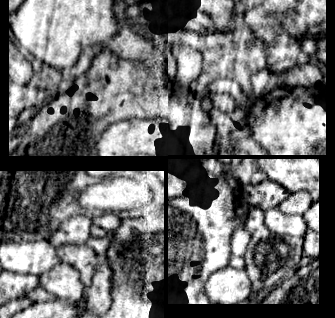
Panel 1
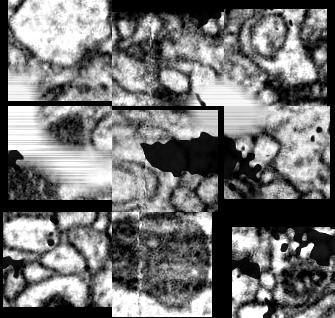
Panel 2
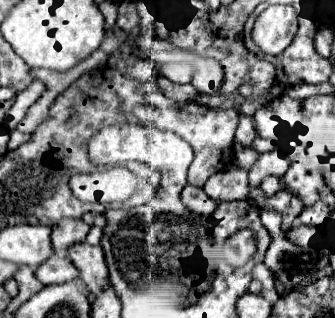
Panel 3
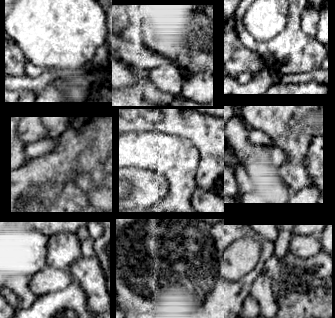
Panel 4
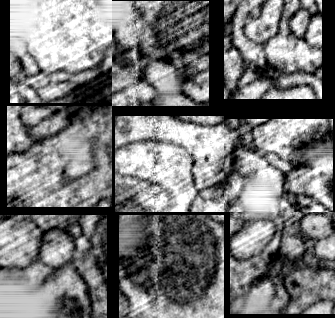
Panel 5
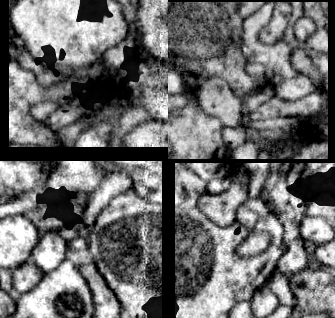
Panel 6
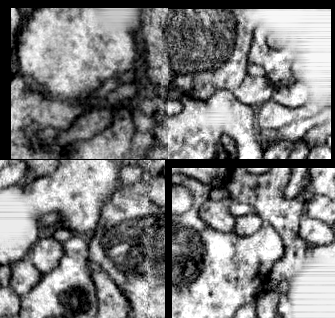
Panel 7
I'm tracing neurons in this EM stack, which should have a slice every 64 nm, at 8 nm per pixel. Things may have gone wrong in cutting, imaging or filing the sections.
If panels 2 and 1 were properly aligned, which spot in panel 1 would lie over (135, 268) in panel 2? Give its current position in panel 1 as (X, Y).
(143, 281)

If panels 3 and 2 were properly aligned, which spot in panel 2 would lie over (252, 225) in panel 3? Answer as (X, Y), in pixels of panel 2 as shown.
(261, 239)

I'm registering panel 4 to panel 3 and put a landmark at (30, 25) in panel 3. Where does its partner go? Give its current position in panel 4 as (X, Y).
(34, 20)

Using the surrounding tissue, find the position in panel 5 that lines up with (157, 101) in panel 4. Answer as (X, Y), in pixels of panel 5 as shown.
(153, 97)

